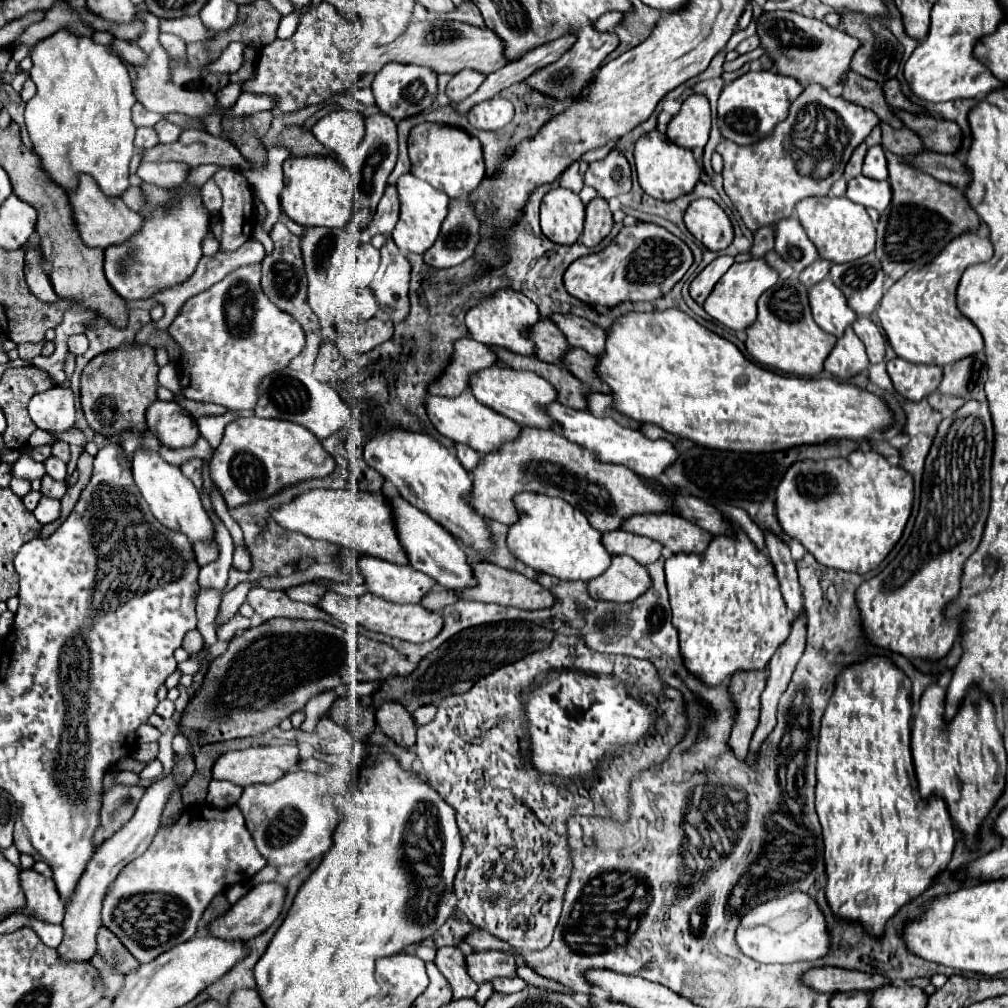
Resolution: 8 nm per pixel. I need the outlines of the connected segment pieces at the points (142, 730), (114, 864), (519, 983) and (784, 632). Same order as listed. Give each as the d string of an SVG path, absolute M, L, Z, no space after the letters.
M145 723L145 725L141 725L141 727L135 731L135 735L137 735L137 741L139 741L139 743L149 743L149 741L159 741L161 731L155 729L155 727L151 727L149 723Z
M167 775L163 781L151 785L145 791L143 799L139 801L135 817L123 829L119 829L119 833L115 833L115 837L105 841L95 851L91 861L87 863L87 867L85 867L85 871L75 887L75 893L67 901L65 919L61 923L65 929L65 937L63 937L61 945L57 947L59 949L57 953L63 961L91 961L93 959L93 955L97 951L95 935L97 935L97 929L103 925L101 923L101 905L103 905L103 899L107 895L107 889L117 879L117 875L121 873L121 869L125 865L129 865L133 859L137 859L139 855L143 855L147 851L147 847L151 845L151 841L159 829L159 819L161 819L163 807L169 801L171 789L175 789L175 787L179 787L179 783L173 781L173 775Z
M499 977L499 981L493 983L493 989L497 993L515 993L525 987L523 979L509 979L509 977Z
M735 529L735 539L725 535L713 537L703 555L677 553L665 561L667 589L673 611L673 627L679 633L679 649L683 665L707 687L721 685L739 671L765 669L773 653L791 633L791 613L783 605L779 581L769 559L755 549L743 529Z

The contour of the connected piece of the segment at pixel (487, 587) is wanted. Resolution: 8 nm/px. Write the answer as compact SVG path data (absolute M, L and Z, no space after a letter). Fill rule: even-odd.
M477 563L477 565L473 565L473 573L475 573L475 579L479 581L479 585L475 589L459 591L457 595L461 599L497 603L497 605L503 605L503 607L519 607L519 609L529 609L529 611L549 609L551 605L555 605L555 597L549 589L545 589L541 583L537 583L533 579L523 577L517 571L509 571L509 569L503 569L503 567L493 565L493 563Z

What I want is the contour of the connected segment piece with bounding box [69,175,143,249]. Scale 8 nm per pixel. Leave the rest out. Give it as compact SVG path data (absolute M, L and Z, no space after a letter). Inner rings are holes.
M87 175L79 177L79 187L77 187L75 193L69 195L69 201L71 201L73 211L75 211L77 229L83 237L85 245L89 245L89 247L107 249L107 247L113 247L113 245L123 245L133 235L137 235L143 227L143 217L139 213L131 211L121 199L113 199L113 197L103 195L103 191Z

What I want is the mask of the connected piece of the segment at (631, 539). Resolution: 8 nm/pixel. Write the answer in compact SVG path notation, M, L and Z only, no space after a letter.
M623 529L603 533L603 545L611 555L629 555L641 565L655 563L663 551L663 545L659 541L651 541Z

